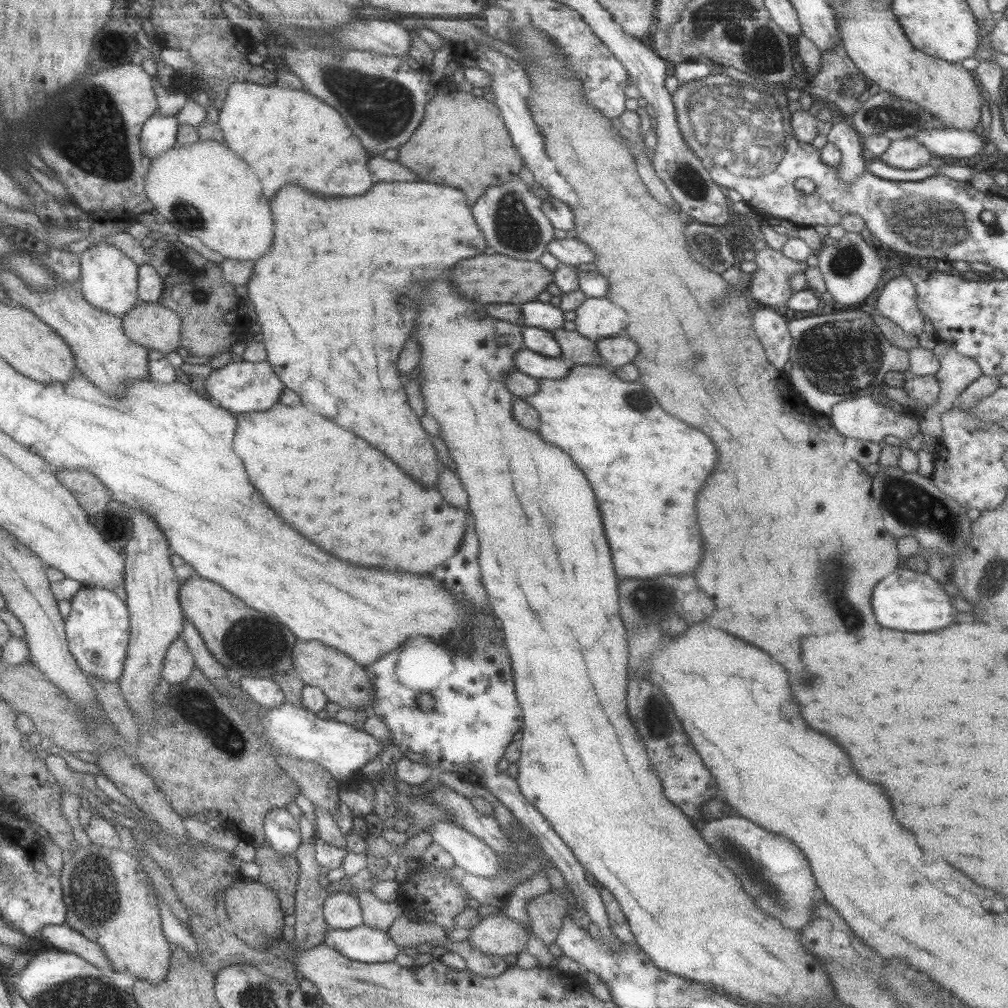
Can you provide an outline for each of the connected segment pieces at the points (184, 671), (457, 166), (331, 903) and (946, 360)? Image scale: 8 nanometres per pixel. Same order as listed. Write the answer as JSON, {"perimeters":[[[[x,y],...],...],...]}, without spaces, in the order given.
{"perimeters":[[[[183,636],[177,637],[163,657],[161,678],[171,684],[180,684],[194,672],[194,659],[187,649]]],[[[449,78],[437,83],[434,95],[425,106],[423,118],[413,134],[396,148],[396,161],[415,173],[419,180],[441,182],[441,185],[460,189],[464,192],[466,205],[472,207],[487,187],[517,176],[524,160],[513,148],[510,134],[495,105],[462,91]]],[[[345,890],[326,895],[322,915],[329,928],[347,930],[359,926],[363,919],[357,902],[355,893]]],[[[944,343],[936,344],[932,351],[939,363],[938,371],[934,374],[938,399],[927,409],[925,418],[937,418],[939,414],[946,413],[957,402],[959,393],[982,375],[974,360],[961,356]]]]}

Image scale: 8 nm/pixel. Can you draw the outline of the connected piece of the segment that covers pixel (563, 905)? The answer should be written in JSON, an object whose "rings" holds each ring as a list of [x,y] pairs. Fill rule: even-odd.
{"rings":[[[551,888],[526,903],[529,926],[537,940],[546,946],[555,942],[562,920],[568,916],[570,907],[561,894],[558,889]]]}

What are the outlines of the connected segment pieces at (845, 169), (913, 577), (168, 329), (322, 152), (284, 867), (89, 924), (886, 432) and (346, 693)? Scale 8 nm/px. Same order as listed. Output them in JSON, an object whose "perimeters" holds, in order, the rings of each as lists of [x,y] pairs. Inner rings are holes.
{"perimeters":[[[[846,121],[832,123],[830,131],[826,134],[826,142],[837,147],[840,152],[839,164],[835,167],[837,179],[843,183],[857,181],[866,170],[867,160],[861,155],[863,150],[862,138]]],[[[899,565],[891,574],[881,578],[871,594],[871,610],[879,626],[903,632],[931,632],[953,622],[953,608],[941,584],[925,572]]],[[[139,301],[133,305],[122,318],[123,332],[133,341],[147,350],[158,350],[162,355],[176,351],[180,346],[181,323],[179,316],[165,305],[155,302]]],[[[233,82],[226,90],[226,96],[219,110],[216,122],[223,134],[225,144],[239,154],[251,170],[257,174],[263,194],[269,198],[283,184],[307,186],[307,190],[325,196],[357,196],[363,194],[375,181],[368,170],[369,154],[347,128],[343,118],[319,98],[303,92],[281,88],[275,83],[261,86],[253,82]]],[[[265,840],[254,848],[254,862],[260,868],[257,881],[273,890],[284,915],[294,914],[294,892],[299,874],[296,858],[280,855]]],[[[91,843],[87,848],[78,848],[71,858],[63,863],[59,877],[63,902],[67,909],[65,924],[83,934],[87,940],[103,946],[103,952],[115,972],[131,974],[133,978],[149,984],[161,984],[168,973],[172,950],[161,930],[155,889],[137,858],[122,848],[111,849]]],[[[879,393],[877,398],[871,395],[863,395],[861,398],[843,399],[831,407],[829,419],[831,426],[842,436],[849,438],[858,438],[859,440],[869,440],[879,442],[885,436],[897,437],[902,448],[909,448],[907,441],[911,436],[918,433],[918,421],[911,419],[902,413],[895,413],[889,407],[879,403],[879,400],[889,400]]],[[[316,640],[295,641],[291,654],[292,673],[304,685],[319,687],[329,701],[342,707],[357,707],[370,713],[372,706],[372,684],[364,668],[356,664],[335,648],[324,646]]]]}

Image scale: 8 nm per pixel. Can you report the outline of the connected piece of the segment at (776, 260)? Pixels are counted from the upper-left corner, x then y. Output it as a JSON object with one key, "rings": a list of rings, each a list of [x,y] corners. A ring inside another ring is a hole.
{"rings":[[[767,246],[754,251],[753,261],[756,269],[748,282],[747,297],[753,305],[777,308],[782,312],[787,300],[794,293],[789,286],[788,278],[804,270],[807,265],[805,262],[783,257],[780,250],[773,250]]]}

